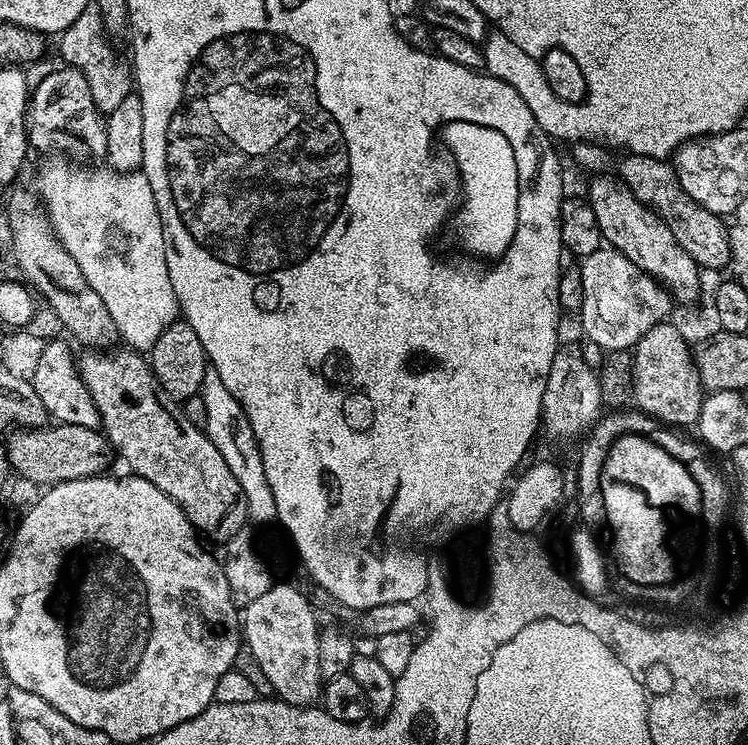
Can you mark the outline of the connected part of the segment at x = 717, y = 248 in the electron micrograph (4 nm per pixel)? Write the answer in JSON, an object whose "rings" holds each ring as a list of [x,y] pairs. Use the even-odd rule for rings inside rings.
{"rings":[[[624,154],[621,157],[614,169],[620,183],[625,184],[641,202],[651,206],[662,217],[666,226],[670,226],[670,234],[678,238],[678,246],[682,246],[682,250],[690,254],[692,261],[704,270],[720,268],[723,264],[725,267],[729,225],[721,217],[694,203],[687,196],[678,182],[671,163],[667,159],[659,160],[649,156]]]}

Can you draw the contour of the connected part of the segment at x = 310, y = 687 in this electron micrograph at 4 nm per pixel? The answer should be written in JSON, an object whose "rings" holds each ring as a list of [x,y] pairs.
{"rings":[[[273,583],[262,598],[242,608],[242,640],[246,652],[256,659],[260,672],[272,683],[277,697],[287,704],[312,706],[321,699],[322,677],[318,666],[320,632],[312,604],[292,584]]]}

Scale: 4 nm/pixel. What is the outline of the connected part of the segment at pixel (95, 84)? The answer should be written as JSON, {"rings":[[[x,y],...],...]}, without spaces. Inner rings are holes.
{"rings":[[[90,6],[78,14],[78,18],[65,32],[59,33],[60,56],[69,68],[79,68],[80,73],[86,78],[90,86],[90,94],[94,98],[96,107],[101,113],[107,114],[116,109],[122,103],[122,98],[130,95],[134,88],[134,77],[129,65],[116,64],[112,57],[112,48],[104,44],[104,24],[99,8]],[[101,20],[101,21],[100,21]]]}

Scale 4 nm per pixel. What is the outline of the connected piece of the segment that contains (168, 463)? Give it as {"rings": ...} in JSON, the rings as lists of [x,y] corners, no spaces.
{"rings":[[[84,350],[78,356],[80,377],[97,407],[99,427],[111,451],[128,463],[129,473],[154,482],[162,494],[178,502],[197,533],[212,540],[230,539],[250,520],[238,478],[230,474],[230,466],[218,454],[218,446],[183,414],[178,415],[177,409],[172,409],[173,401],[162,389],[144,385],[144,380],[153,379],[149,361],[145,357],[143,360],[139,351],[123,351],[111,356],[108,350]]]}

